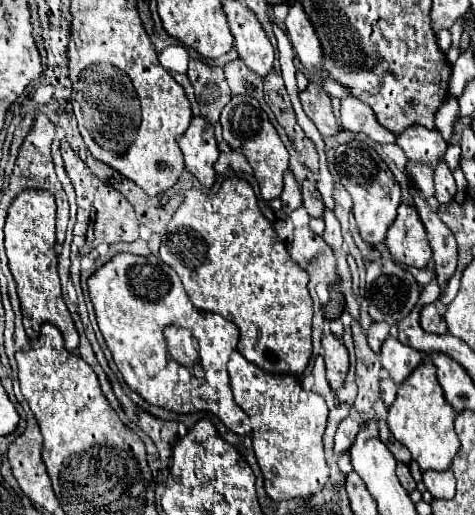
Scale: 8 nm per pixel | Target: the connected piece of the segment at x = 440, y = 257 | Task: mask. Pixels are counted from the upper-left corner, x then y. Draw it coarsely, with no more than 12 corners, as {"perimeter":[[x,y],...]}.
{"perimeter":[[411,186],[433,250],[435,278],[445,290],[457,266],[453,232]]}

